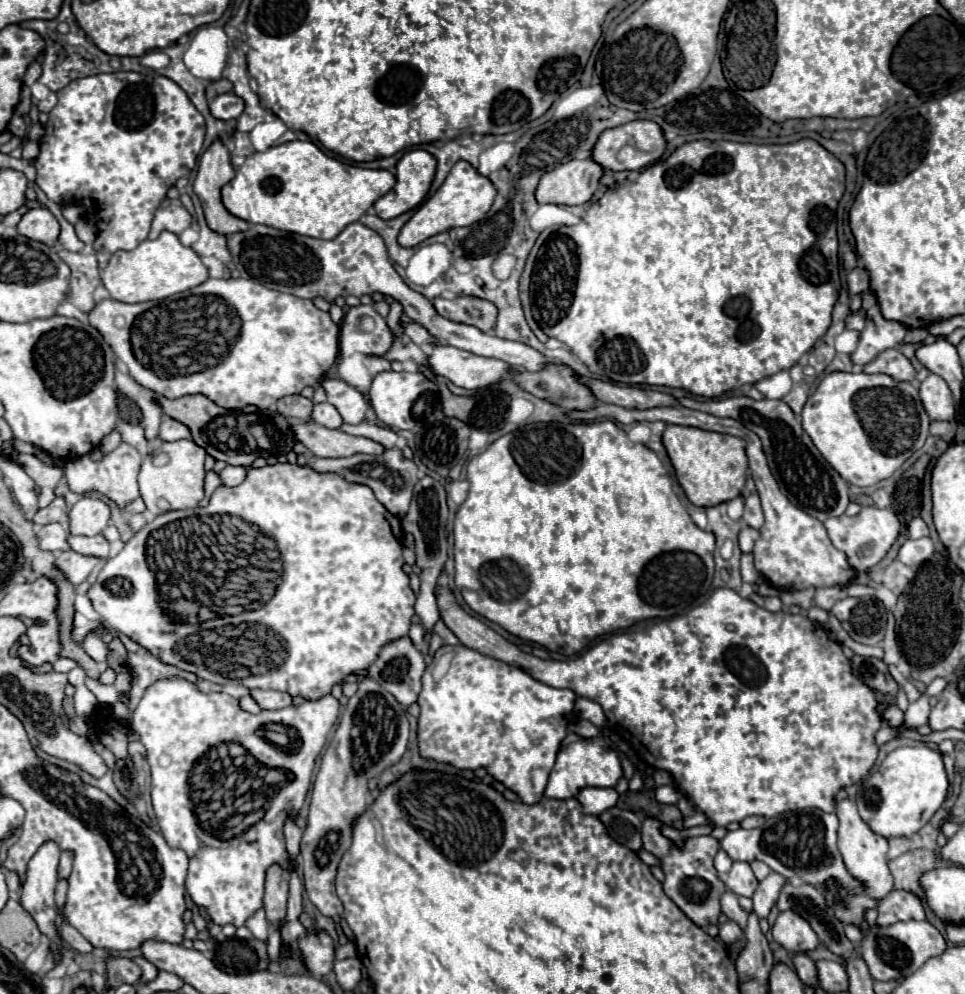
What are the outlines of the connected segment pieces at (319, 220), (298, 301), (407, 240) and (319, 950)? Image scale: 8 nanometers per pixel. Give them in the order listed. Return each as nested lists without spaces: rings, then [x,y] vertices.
[[[293,140],[293,142],[271,146],[265,152],[255,152],[253,156],[247,156],[245,164],[237,170],[235,178],[227,186],[223,186],[221,196],[225,208],[233,216],[249,224],[265,224],[285,232],[331,240],[345,226],[357,222],[375,204],[375,200],[387,194],[393,186],[395,186],[395,176],[389,170],[367,170],[361,166],[353,166],[349,162],[327,156],[311,140],[307,142]]]
[[[209,278],[209,280],[205,280],[203,284],[199,284],[191,290],[179,292],[175,296],[169,296],[169,298],[157,300],[157,302],[123,304],[123,302],[117,302],[117,300],[101,300],[89,312],[89,324],[101,332],[101,336],[111,346],[111,350],[117,354],[117,358],[121,362],[125,362],[131,378],[137,384],[141,384],[143,388],[149,388],[155,394],[165,396],[165,398],[181,398],[181,396],[187,396],[187,394],[203,394],[209,400],[213,400],[215,404],[219,404],[221,408],[227,408],[227,410],[243,410],[245,406],[257,406],[259,410],[267,410],[271,404],[275,404],[283,396],[301,394],[303,388],[315,386],[325,376],[325,372],[335,364],[337,354],[339,354],[339,326],[331,320],[329,312],[321,312],[319,308],[315,308],[315,304],[311,300],[303,300],[303,298],[297,298],[297,296],[287,296],[283,292],[263,288],[261,284],[257,284],[253,280],[243,280],[243,278],[237,278],[237,280],[233,280],[233,278],[227,278],[227,280]]]
[[[461,160],[459,164],[455,164],[451,168],[443,186],[429,200],[425,200],[415,210],[415,214],[409,218],[409,222],[401,228],[399,244],[405,248],[411,248],[439,232],[445,232],[445,230],[451,230],[457,226],[471,226],[471,224],[479,222],[489,212],[495,194],[497,192],[495,192],[495,186],[491,184],[491,180],[477,174],[477,170],[469,162]]]
[[[319,932],[317,936],[299,938],[299,952],[305,960],[309,974],[313,976],[327,976],[333,970],[335,962],[335,948],[329,934]]]

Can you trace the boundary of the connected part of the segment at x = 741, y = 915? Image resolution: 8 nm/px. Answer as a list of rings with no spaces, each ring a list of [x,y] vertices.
[[[725,894],[725,896],[723,896],[723,914],[725,914],[729,920],[737,922],[741,930],[747,928],[747,912],[739,906],[737,896],[733,896],[733,894]]]

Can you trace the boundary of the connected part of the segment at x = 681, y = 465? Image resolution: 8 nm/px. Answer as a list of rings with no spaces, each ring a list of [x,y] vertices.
[[[669,424],[663,432],[663,444],[673,462],[679,484],[695,506],[715,506],[741,494],[745,486],[745,440],[719,432],[705,432],[691,426]]]

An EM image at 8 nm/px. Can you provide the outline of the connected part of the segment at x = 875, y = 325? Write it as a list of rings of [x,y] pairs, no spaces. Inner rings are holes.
[[[877,304],[873,308],[869,308],[865,312],[865,316],[867,316],[865,318],[865,328],[861,330],[859,346],[851,354],[853,364],[859,364],[859,366],[869,364],[881,352],[901,344],[903,338],[905,338],[905,332],[907,332],[907,328],[903,328],[903,324],[891,322],[891,320],[883,320]]]

